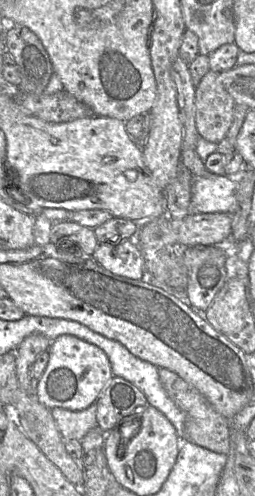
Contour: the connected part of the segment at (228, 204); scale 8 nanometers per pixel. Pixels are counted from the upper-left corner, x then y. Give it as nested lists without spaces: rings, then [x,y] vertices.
[[[235,176],[194,177],[191,186],[191,211],[232,213],[235,206]]]

